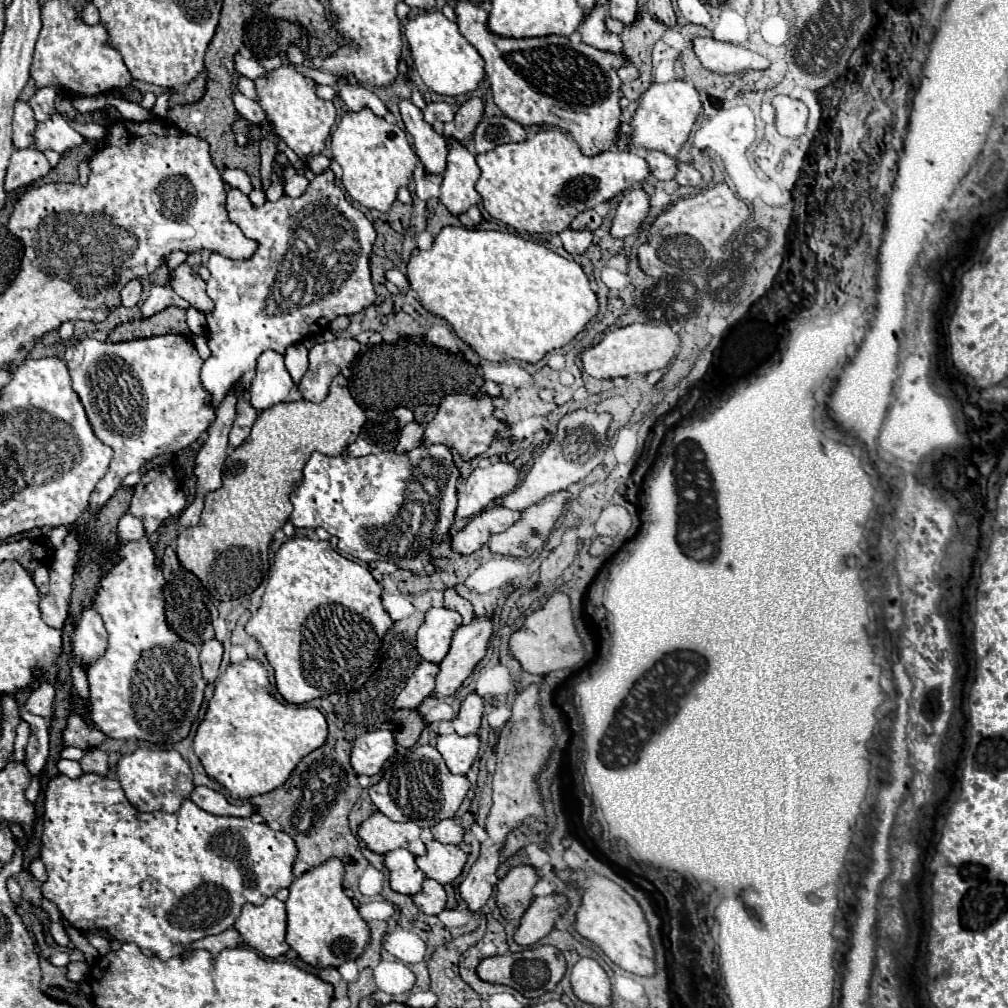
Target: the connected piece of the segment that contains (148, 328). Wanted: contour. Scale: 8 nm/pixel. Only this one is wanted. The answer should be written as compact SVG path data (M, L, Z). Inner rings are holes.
M168 307L166 311L160 311L158 315L152 315L148 319L122 323L108 335L108 341L122 343L122 341L144 339L144 337L154 337L154 335L166 335L166 333L176 333L176 335L190 333L186 325L186 309Z

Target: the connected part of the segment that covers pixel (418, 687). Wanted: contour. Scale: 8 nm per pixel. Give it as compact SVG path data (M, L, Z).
M420 663L416 667L414 675L408 679L406 687L396 697L394 707L396 709L416 709L426 697L432 695L434 685L436 685L436 681L434 681L436 673L438 673L436 663Z

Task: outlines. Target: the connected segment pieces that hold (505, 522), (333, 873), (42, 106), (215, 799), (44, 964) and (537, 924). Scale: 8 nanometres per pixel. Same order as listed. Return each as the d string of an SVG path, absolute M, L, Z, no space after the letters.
M502 505L484 509L480 515L476 515L462 531L458 531L452 539L452 549L462 555L470 555L478 551L482 545L488 543L492 533L502 533L512 523L520 519L520 511L506 509Z
M338 857L302 873L290 887L286 899L288 933L286 943L298 951L300 959L318 967L340 967L352 957L360 957L370 937L368 923L360 917L352 899L344 893L344 863Z
M42 87L38 89L38 93L30 99L30 105L34 109L34 115L36 115L36 121L46 121L52 113L56 113L56 107L54 107L54 99L58 95L58 87Z
M196 787L190 795L190 799L202 807L204 811L212 815L234 815L234 817L250 817L256 813L256 807L250 803L230 803L222 793L210 789L210 787Z
M44 957L40 959L40 967L42 967L42 989L54 985L54 987L70 987L70 989L78 989L76 983L70 983L66 979L66 969L64 967L54 967L50 961L46 961Z
M546 895L536 897L534 903L528 907L526 915L520 919L520 927L514 935L518 945L534 945L542 937L546 937L554 929L554 921L568 909L566 895Z

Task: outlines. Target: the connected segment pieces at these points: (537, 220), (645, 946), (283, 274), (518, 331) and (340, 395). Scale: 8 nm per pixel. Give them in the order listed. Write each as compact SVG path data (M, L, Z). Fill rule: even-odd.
M538 131L536 135L528 137L522 143L506 143L498 145L496 149L488 153L476 155L476 163L482 171L476 191L480 193L484 201L484 209L498 221L514 227L518 233L560 233L570 227L572 219L586 209L592 209L594 205L612 199L614 195L632 189L638 183L644 183L650 177L648 163L632 153L632 151L604 151L596 157L586 157L578 149L578 143L564 131Z
M560 871L558 873L564 881L570 881L576 887L584 887L584 897L582 897L582 907L578 909L576 917L576 929L582 937L598 945L618 967L622 967L628 973L650 977L656 973L656 953L654 945L650 939L648 923L644 917L642 907L638 901L626 893L620 885L614 881L594 875L588 871Z
M332 171L316 175L316 179L308 185L306 193L300 199L284 195L276 203L266 201L266 205L262 207L254 207L240 189L232 189L228 191L228 217L242 229L246 237L256 239L260 245L258 251L246 261L230 261L220 253L212 253L206 261L206 267L210 271L206 291L216 307L212 313L206 315L208 347L212 355L204 361L200 379L202 387L206 387L210 395L210 407L214 409L218 409L230 387L246 371L256 369L258 357L264 351L272 349L284 355L290 345L300 343L306 337L316 337L324 333L338 315L360 313L376 299L368 269L368 259L376 239L374 227L364 217L364 213L360 213L346 201L344 191L334 181ZM330 227L338 227L336 233L328 233L326 229Z
M444 227L432 249L416 251L410 257L408 279L422 305L446 319L456 335L488 361L518 359L536 363L548 351L570 343L598 313L598 297L576 261L564 259L544 245L526 241L509 231Z
M344 375L334 377L330 385L330 393L322 403L310 403L300 399L300 401L278 403L272 409L260 413L252 427L250 437L238 449L232 449L228 453L224 461L222 487L206 497L206 505L198 525L178 533L176 555L180 563L188 571L192 571L210 593L214 589L222 601L252 593L268 575L268 569L270 569L268 545L274 533L282 529L282 525L290 519L290 513L292 513L290 493L300 483L302 469L308 463L310 453L320 451L324 455L340 455L350 443L354 443L364 423L366 423L366 415L362 407L358 407L358 403L352 399L348 389L348 379Z

